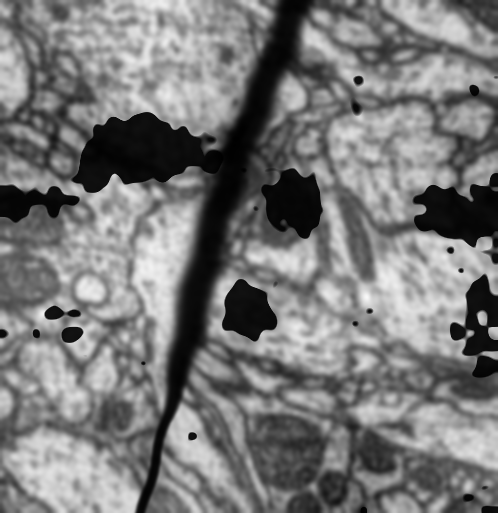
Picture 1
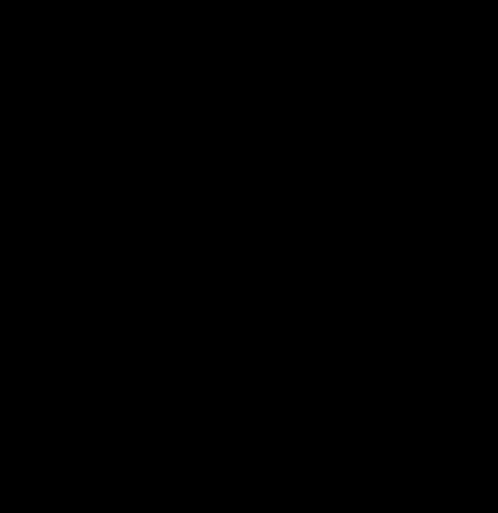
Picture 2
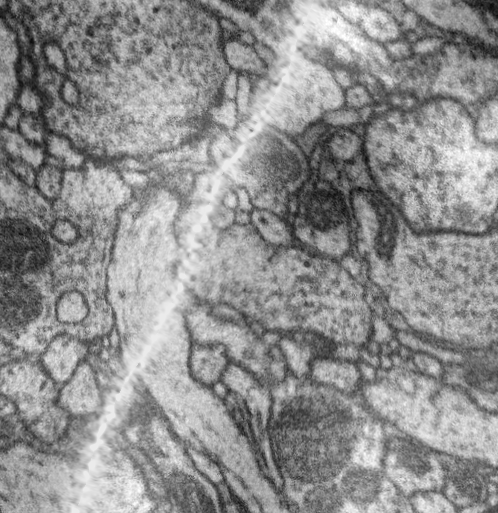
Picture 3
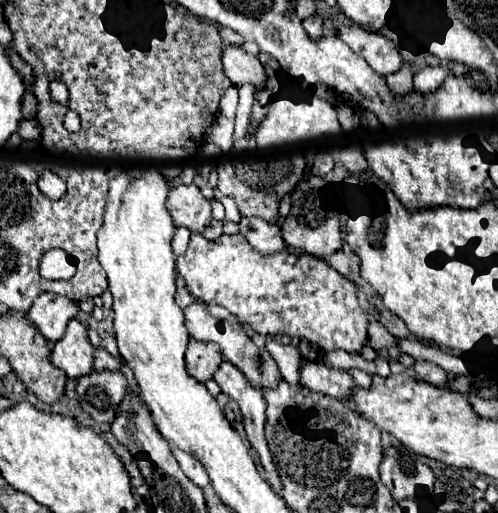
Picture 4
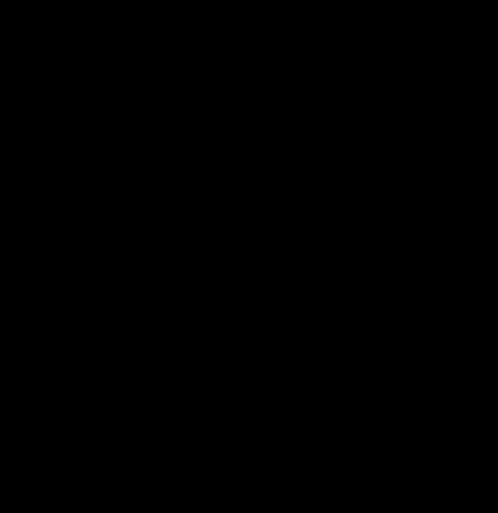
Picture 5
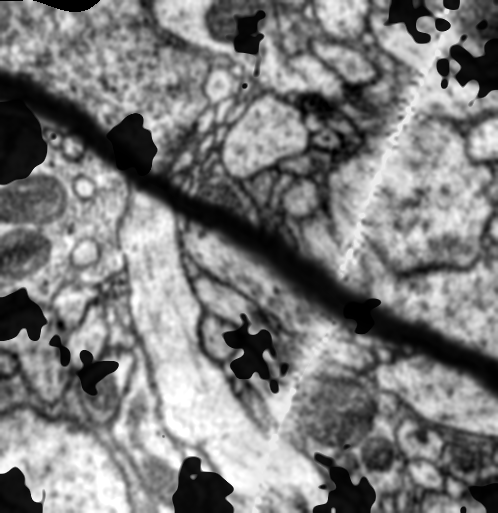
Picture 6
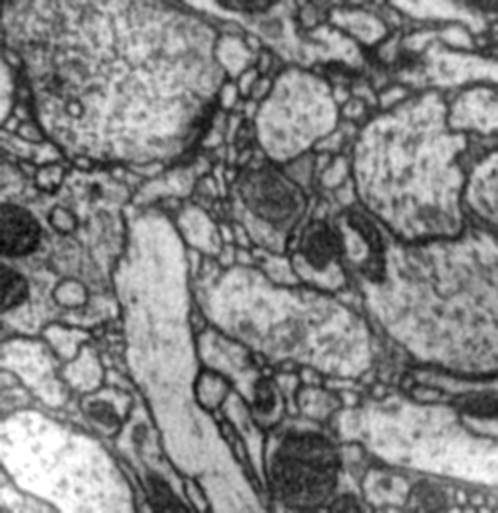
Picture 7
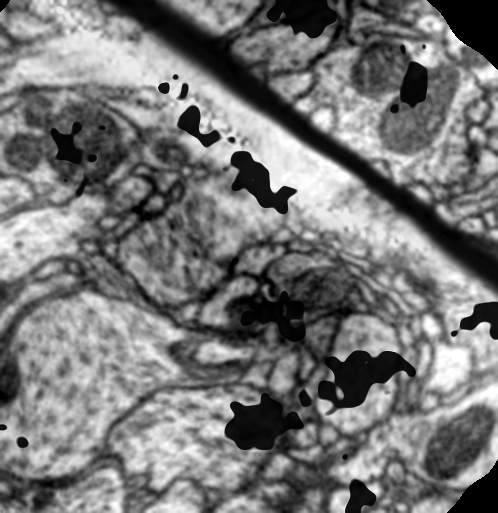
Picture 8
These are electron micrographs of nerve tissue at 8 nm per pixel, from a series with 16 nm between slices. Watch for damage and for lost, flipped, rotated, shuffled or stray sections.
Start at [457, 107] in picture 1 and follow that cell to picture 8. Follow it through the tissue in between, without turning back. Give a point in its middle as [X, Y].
[177, 508]

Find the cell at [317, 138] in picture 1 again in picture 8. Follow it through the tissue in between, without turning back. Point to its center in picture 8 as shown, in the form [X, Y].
[282, 375]

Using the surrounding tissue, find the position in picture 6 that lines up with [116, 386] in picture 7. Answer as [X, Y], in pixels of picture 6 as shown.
[118, 345]

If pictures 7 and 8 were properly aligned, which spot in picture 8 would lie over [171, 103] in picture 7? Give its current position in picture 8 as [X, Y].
[464, 278]

